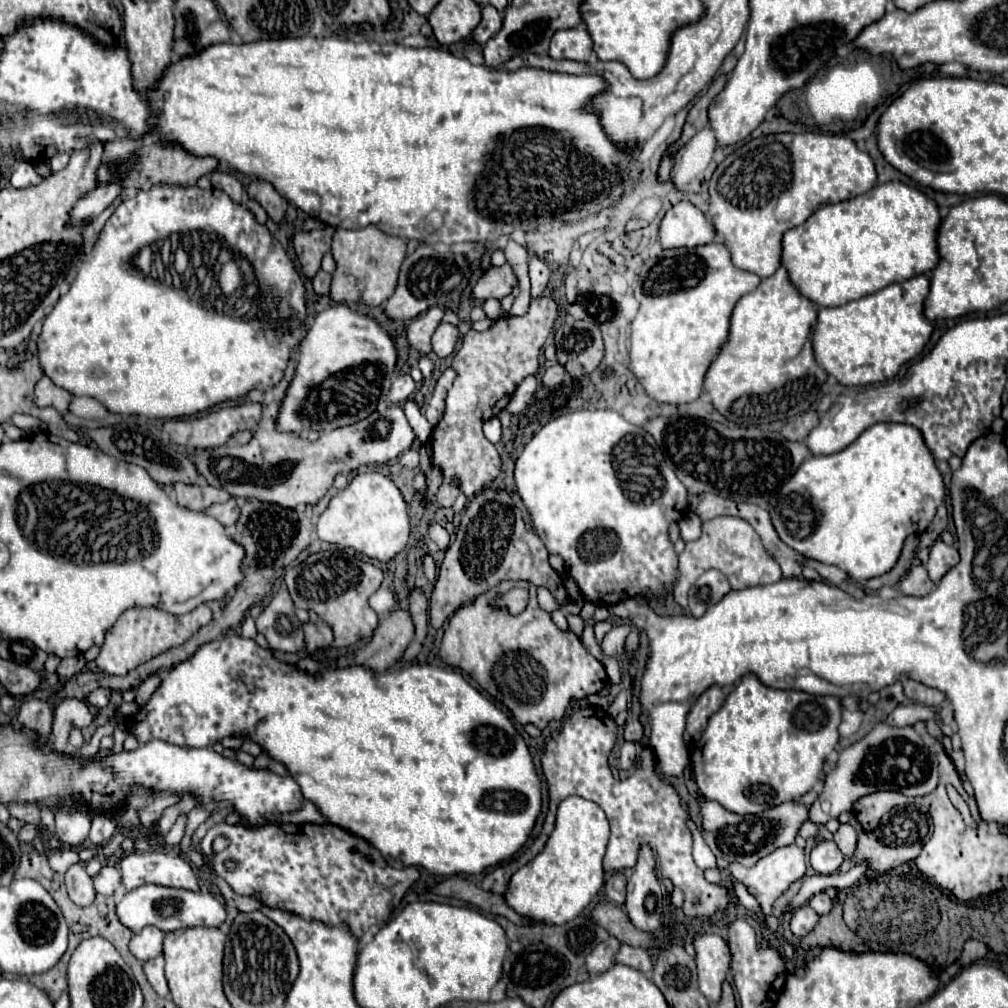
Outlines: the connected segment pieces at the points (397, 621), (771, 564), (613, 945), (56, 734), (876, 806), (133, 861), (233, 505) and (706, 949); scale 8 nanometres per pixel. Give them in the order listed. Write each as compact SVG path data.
M395 610L387 614L373 638L353 652L353 658L339 658L337 666L349 664L365 664L373 666L373 670L387 670L391 668L405 652L407 644L413 638L413 622L407 610Z
M717 516L711 520L703 522L703 534L699 540L687 542L685 550L679 554L679 564L681 564L681 578L673 590L673 598L679 606L687 608L687 592L693 586L693 582L707 570L715 568L721 570L733 590L741 590L745 586L755 586L755 584L771 584L781 580L781 568L777 562L765 552L759 534L745 522L743 518L733 518L733 516Z
M609 936L605 942L597 944L593 948L593 952L587 956L587 970L589 974L599 974L599 972L605 972L611 964L613 964L613 958L615 958L615 952L619 950L621 942L613 936Z
M63 700L55 706L53 714L53 736L49 740L49 748L55 754L65 752L69 742L71 728L85 728L93 720L93 714L89 712L89 706L79 700Z
M873 792L867 796L861 796L855 802L855 818L861 822L865 830L875 830L883 814L887 814L893 806L905 802L907 796L901 792Z
M131 852L121 858L121 880L127 890L143 884L161 884L173 888L199 890L193 868L179 856L165 852Z
M231 498L229 502L223 502L223 504L213 504L209 506L209 510L205 510L207 514L213 514L213 518L217 518L225 528L231 528L235 526L235 522L239 520L241 516L241 508L237 504L235 498Z
M695 934L695 962L699 970L699 990L715 1004L721 996L721 984L727 976L731 952L727 942L717 934Z

